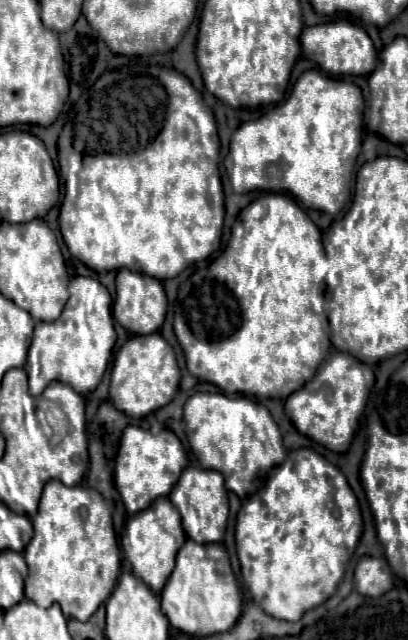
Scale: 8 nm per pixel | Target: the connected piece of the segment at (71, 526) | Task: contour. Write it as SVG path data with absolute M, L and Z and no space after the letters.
M49 480L41 494L39 512L33 518L33 530L33 538L23 552L28 567L24 582L25 598L41 608L49 608L53 602L57 602L67 618L77 618L81 622L89 620L111 596L121 569L119 544L113 530L111 512L103 496L93 488L65 486L59 480Z

